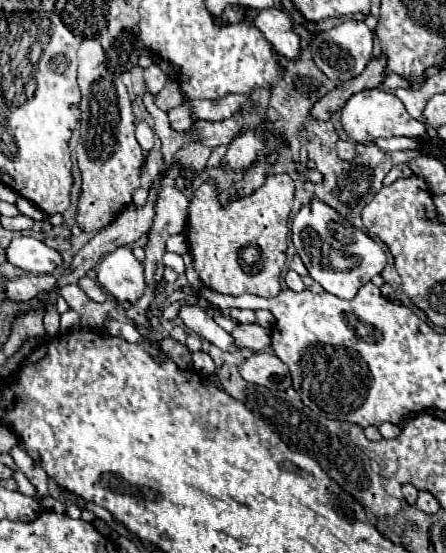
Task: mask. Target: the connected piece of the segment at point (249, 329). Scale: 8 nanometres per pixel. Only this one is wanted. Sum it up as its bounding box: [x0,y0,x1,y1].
[231,324,271,352]

